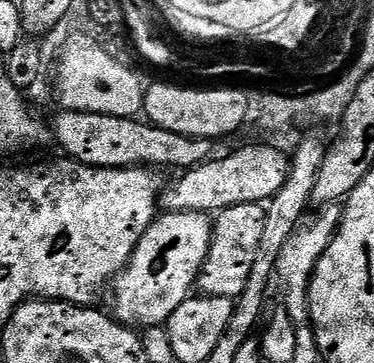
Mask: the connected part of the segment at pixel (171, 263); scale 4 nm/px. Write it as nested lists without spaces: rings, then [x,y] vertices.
[[[165,212],[158,215],[157,219],[153,221],[153,225],[147,230],[147,234],[143,236],[139,242],[139,246],[135,250],[132,259],[122,272],[117,276],[115,283],[111,288],[111,296],[113,292],[113,309],[112,315],[116,317],[120,323],[124,324],[126,328],[134,330],[157,330],[162,326],[168,325],[171,314],[175,314],[175,310],[179,310],[179,306],[183,301],[188,300],[194,289],[197,288],[197,278],[201,275],[201,267],[205,264],[205,259],[209,256],[209,251],[213,248],[213,229],[215,227],[215,220],[210,213],[207,212]]]

